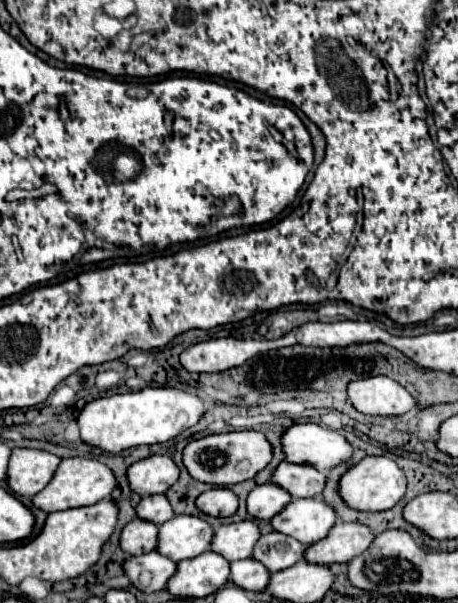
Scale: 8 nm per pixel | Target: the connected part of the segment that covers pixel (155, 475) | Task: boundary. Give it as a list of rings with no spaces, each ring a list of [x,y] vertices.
[[[149,456],[127,468],[129,488],[139,496],[165,494],[179,478],[179,468],[171,456]]]

